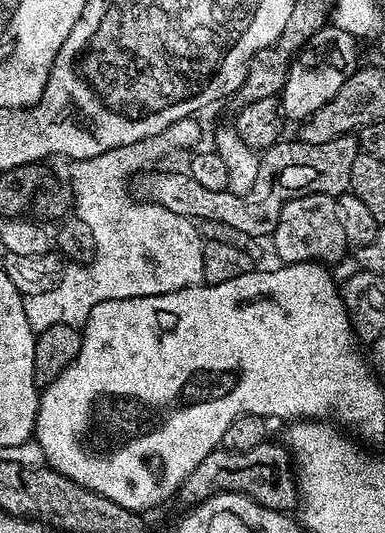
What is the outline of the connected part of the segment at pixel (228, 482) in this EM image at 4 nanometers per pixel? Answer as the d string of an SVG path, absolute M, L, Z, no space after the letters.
M265 439L250 451L229 451L220 447L205 455L205 459L193 467L189 479L185 479L181 498L184 506L194 507L217 493L243 493L258 505L280 511L294 510L298 500L298 486L286 444L274 445L271 439Z

